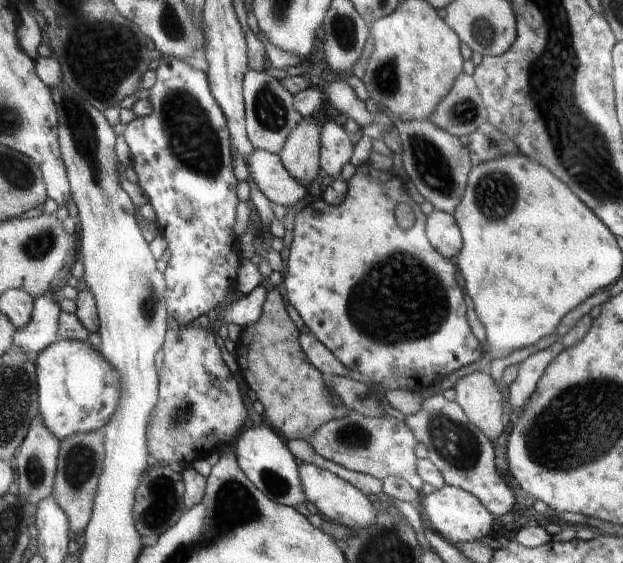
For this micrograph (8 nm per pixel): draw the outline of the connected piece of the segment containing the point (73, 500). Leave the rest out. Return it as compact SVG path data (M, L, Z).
M103 430L76 434L74 437L66 438L63 441L54 494L60 507L68 514L71 536L74 540L77 536L86 534L90 522L93 521L95 499L103 474L105 455L105 432Z

